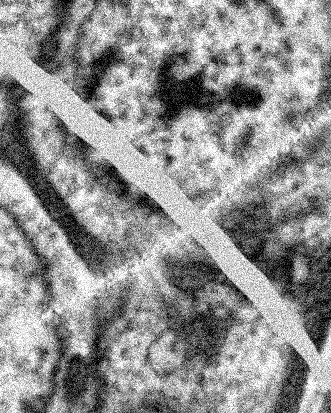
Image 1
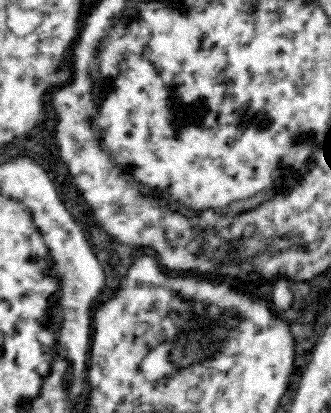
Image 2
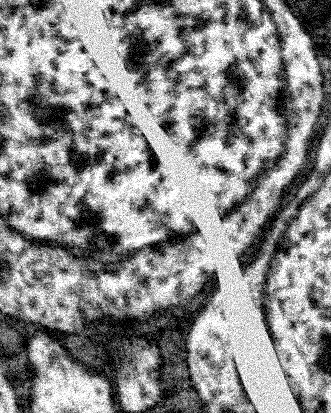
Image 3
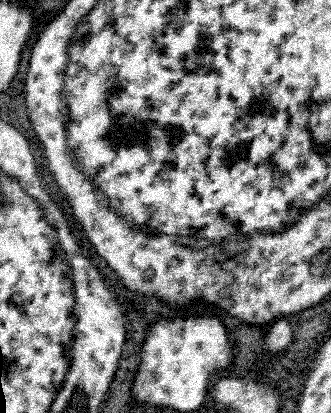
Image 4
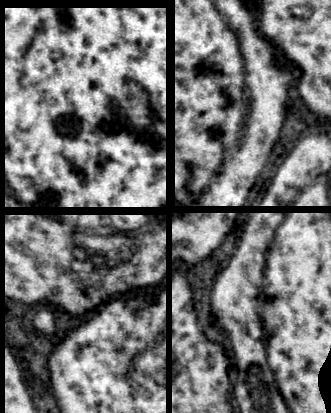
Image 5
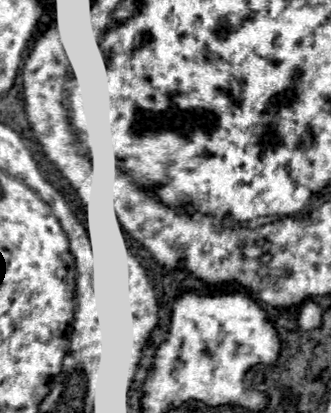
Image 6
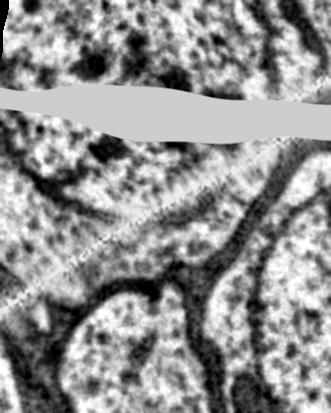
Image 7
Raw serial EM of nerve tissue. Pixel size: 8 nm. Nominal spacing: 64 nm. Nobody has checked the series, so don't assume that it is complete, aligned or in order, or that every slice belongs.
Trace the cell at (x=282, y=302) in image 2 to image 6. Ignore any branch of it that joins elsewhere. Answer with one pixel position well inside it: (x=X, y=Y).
(x=310, y=317)

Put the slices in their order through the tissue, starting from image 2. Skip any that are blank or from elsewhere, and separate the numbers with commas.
2, 1, 5, 7, 6, 4, 3

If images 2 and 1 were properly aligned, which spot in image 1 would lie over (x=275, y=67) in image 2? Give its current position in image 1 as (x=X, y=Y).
(x=262, y=44)

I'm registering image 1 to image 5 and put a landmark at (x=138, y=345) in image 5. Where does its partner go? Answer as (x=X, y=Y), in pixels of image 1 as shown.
(x=191, y=327)

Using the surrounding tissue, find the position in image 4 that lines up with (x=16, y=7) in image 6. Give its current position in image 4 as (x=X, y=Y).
(x=17, y=15)

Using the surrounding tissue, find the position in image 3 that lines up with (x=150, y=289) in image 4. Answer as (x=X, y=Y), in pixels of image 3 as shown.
(x=162, y=297)

